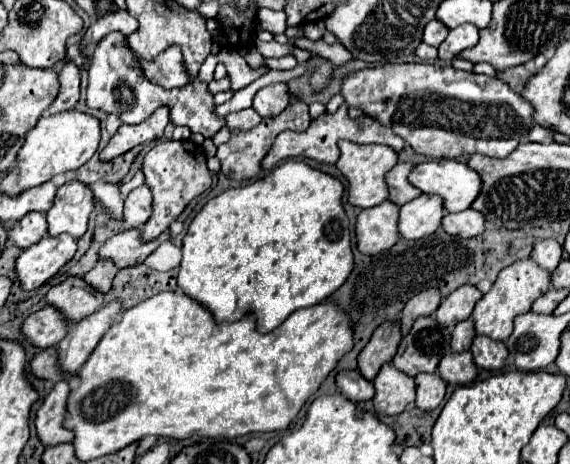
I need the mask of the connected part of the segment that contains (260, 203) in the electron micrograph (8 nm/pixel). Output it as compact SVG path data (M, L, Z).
M289 160L247 186L211 198L193 218L183 238L179 288L207 306L217 320L237 320L255 312L261 332L279 326L291 312L327 300L353 270L349 218L343 210L345 186L303 160Z

